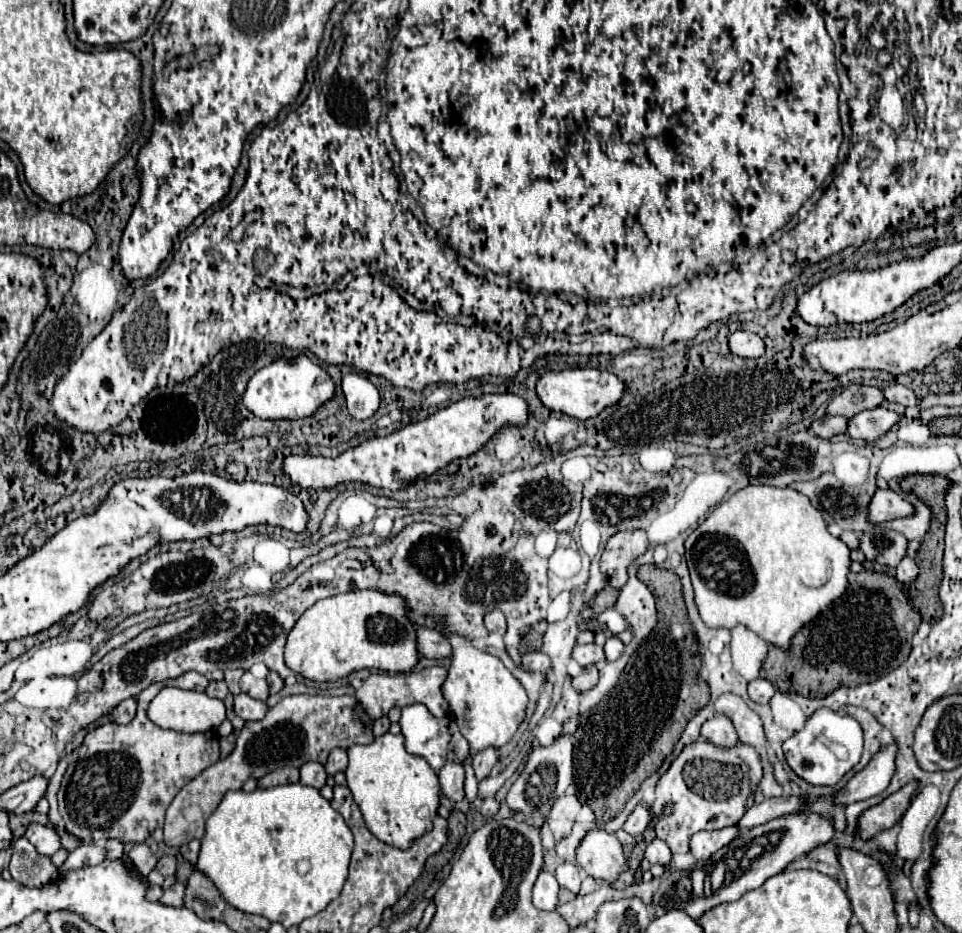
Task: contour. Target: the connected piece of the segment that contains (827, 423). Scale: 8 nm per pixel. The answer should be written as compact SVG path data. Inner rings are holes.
M825 415L825 417L815 419L815 421L811 423L811 431L813 431L813 435L817 435L817 437L821 437L821 439L831 439L833 435L847 431L847 419L845 419L845 417Z

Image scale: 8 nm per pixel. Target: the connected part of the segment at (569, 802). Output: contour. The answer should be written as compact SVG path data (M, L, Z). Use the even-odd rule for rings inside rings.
M563 795L559 797L559 801L555 801L555 805L551 807L551 813L547 815L547 823L557 841L571 833L571 825L579 809L581 809L581 803L575 795Z

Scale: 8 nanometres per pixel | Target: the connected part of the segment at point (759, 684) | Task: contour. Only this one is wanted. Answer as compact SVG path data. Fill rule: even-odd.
M755 679L749 683L749 699L755 703L769 703L775 687L767 679Z

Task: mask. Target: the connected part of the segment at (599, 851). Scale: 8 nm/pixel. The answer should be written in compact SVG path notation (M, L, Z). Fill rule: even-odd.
M589 829L577 847L577 865L595 879L615 881L625 871L625 857L615 833Z

